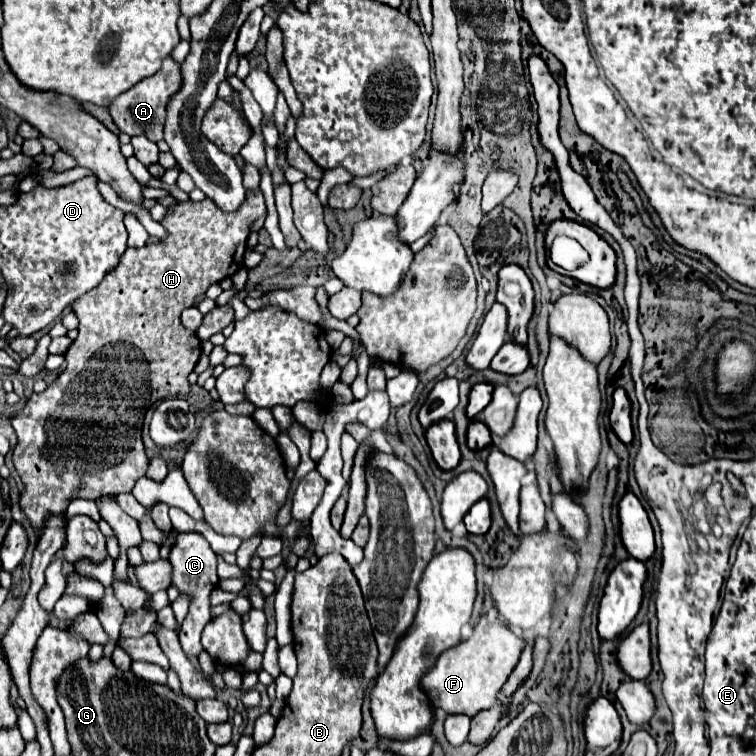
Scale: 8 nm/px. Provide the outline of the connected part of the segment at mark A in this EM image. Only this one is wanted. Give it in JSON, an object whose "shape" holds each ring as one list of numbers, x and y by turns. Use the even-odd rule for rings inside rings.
{"shape":[[166,57,160,71,152,77,140,81,132,91,126,91,124,95,118,95,110,103,110,115,118,129,130,137,134,135,146,135,150,141,158,143,164,137,164,121,166,121,166,107,172,95,176,95,182,87,182,75,180,75,180,63,176,63,172,57]]}

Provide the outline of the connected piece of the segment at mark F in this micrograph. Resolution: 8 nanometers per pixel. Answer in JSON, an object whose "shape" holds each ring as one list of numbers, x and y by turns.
{"shape":[[482,617,474,627,472,637,444,651,428,671,428,675,420,679,420,685,434,709,444,709,448,715,474,717,480,711,496,705,496,695,516,667,522,645,524,639,516,637,510,627,504,627,504,623,500,623,500,619,488,621,486,617]]}

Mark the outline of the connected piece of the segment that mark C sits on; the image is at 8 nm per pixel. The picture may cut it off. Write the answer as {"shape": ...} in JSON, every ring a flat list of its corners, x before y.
{"shape":[[180,533,172,551,170,551,170,565,172,565,172,585,190,597,190,609,188,615,182,623,180,629,180,645,184,649,186,655,194,655,198,657,198,653,202,651,202,643,200,643,200,635,202,629,206,627,206,623,212,619,210,617,210,593,212,589,218,585,218,575,216,575,216,553,210,549,208,541,198,535,198,533]]}

